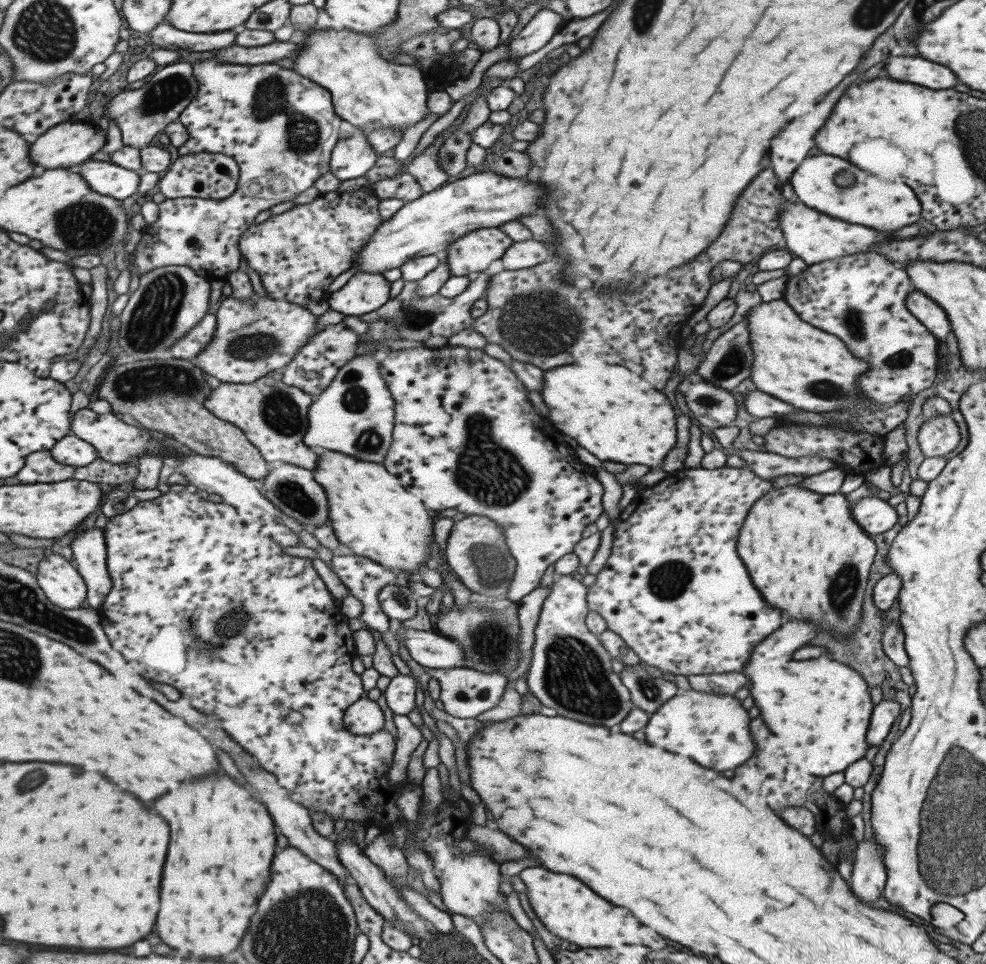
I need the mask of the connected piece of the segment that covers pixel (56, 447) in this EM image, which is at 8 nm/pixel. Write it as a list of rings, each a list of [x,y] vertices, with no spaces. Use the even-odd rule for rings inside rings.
[[[73,435],[57,440],[48,451],[55,461],[75,468],[93,462],[98,456],[91,444]]]

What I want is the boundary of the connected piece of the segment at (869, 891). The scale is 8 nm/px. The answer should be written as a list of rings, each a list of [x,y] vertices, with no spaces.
[[[875,839],[856,844],[852,876],[847,882],[853,895],[864,904],[872,904],[881,895],[886,882],[884,848]]]

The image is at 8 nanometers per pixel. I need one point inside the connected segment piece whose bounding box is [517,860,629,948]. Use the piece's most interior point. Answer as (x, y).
(566, 907)

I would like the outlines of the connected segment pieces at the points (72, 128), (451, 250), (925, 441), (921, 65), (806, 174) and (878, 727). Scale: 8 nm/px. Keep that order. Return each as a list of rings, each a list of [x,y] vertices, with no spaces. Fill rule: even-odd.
[[[75,118],[55,124],[41,133],[41,136],[31,144],[31,160],[43,168],[74,168],[90,160],[93,154],[99,153],[105,144],[105,133],[97,125],[87,120]]]
[[[498,227],[479,228],[461,235],[457,240],[449,244],[445,250],[447,255],[447,269],[449,276],[467,276],[471,272],[483,271],[493,260],[501,258],[505,249],[513,241]]]
[[[950,414],[925,420],[917,434],[917,443],[924,457],[946,456],[959,440],[959,428]]]
[[[889,56],[882,69],[885,76],[893,80],[916,84],[933,90],[951,88],[957,84],[957,78],[951,70],[941,64],[933,64],[923,58],[907,58],[907,56]]]
[[[837,156],[806,157],[788,180],[803,203],[821,214],[877,230],[897,230],[920,219],[919,200],[905,184],[877,180]],[[835,210],[835,212],[833,212]]]
[[[882,698],[877,706],[873,706],[867,730],[867,742],[871,746],[879,746],[899,716],[899,703],[895,699]]]

